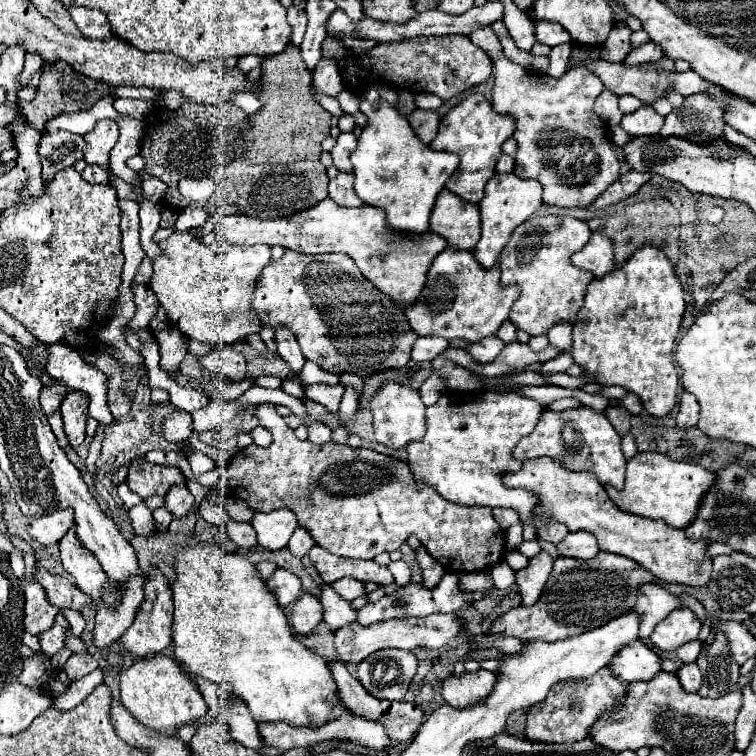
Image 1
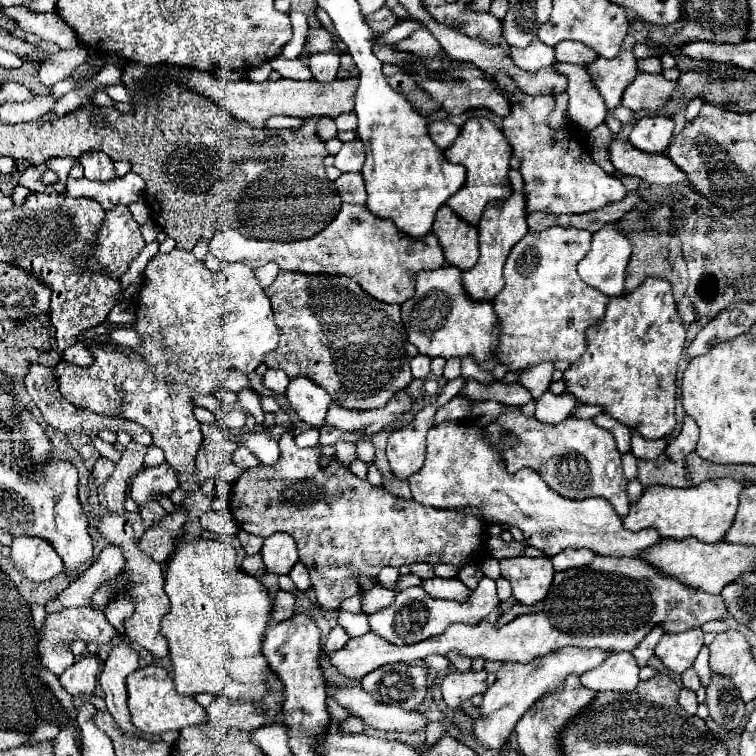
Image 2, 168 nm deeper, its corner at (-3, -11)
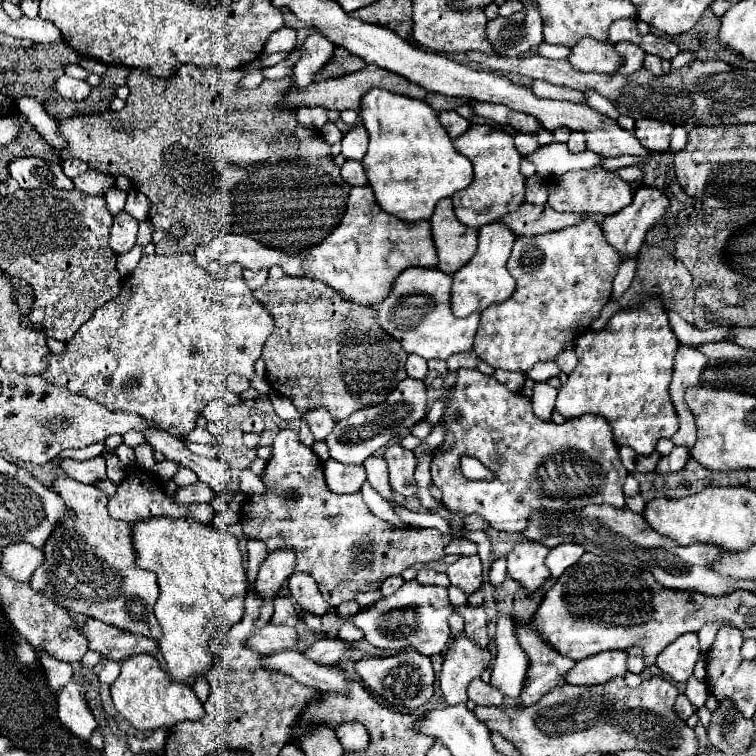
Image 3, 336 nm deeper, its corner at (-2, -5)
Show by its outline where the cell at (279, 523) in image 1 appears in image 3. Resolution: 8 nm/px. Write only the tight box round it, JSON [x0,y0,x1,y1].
[255,550,295,600]

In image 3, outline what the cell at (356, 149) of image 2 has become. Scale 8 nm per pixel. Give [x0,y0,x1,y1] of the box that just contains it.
[341,124,367,160]

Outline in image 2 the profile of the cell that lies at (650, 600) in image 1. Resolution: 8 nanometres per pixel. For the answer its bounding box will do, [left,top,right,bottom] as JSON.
[632,624,664,666]

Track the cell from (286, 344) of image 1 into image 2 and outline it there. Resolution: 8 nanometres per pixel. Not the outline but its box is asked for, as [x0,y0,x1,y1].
[286,376,332,428]

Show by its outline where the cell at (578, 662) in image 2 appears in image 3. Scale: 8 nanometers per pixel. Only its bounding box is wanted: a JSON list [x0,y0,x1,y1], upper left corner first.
[491,614,527,698]

